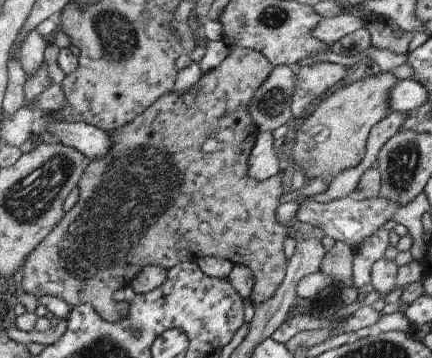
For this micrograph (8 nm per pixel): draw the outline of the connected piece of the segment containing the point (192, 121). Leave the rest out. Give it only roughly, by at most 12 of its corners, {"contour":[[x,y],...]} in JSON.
{"contour":[[230,47],[105,132],[22,289],[88,303],[140,267],[286,276],[278,177],[247,176],[272,68]]}

